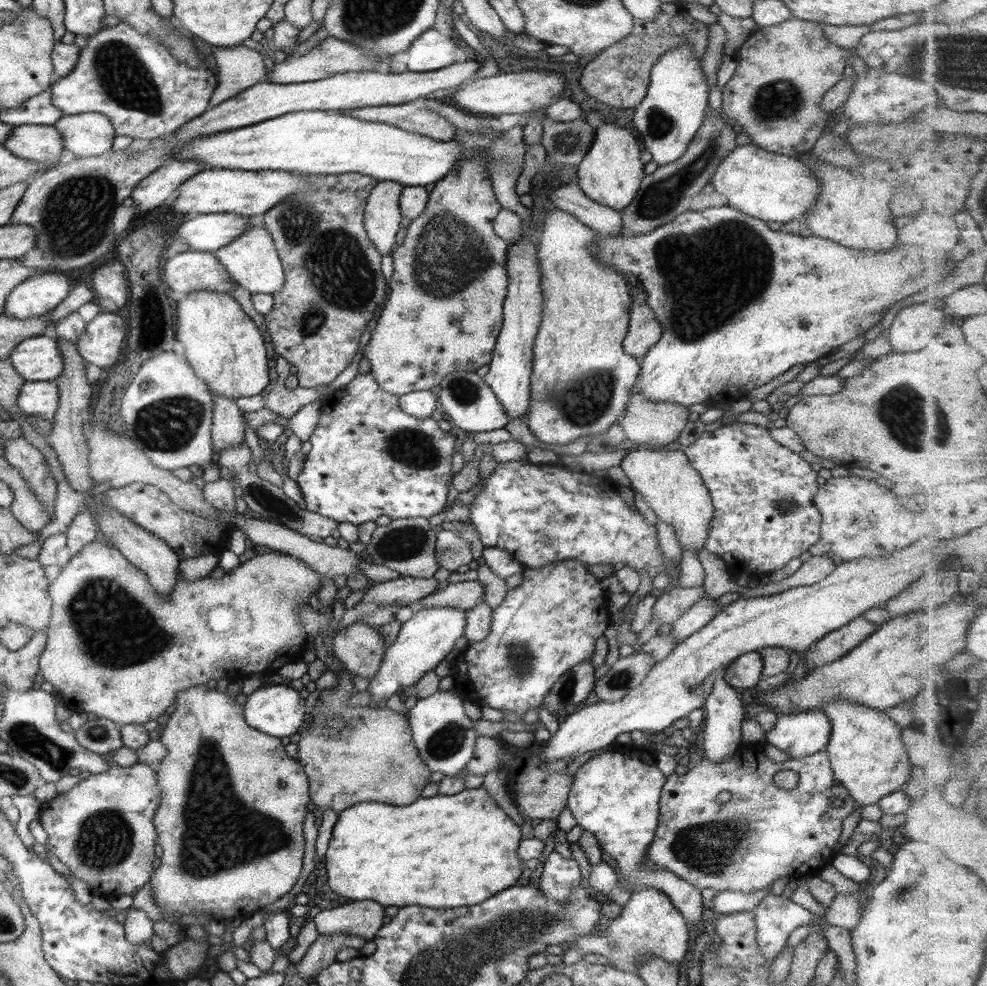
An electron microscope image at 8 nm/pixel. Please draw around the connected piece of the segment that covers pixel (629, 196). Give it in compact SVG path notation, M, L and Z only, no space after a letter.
M618 123L598 127L595 137L590 151L578 165L575 181L594 202L622 212L632 202L646 176L645 164L641 161L641 141L634 130L623 128Z

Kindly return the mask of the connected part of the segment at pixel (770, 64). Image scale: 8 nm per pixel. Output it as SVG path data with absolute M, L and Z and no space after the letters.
M792 16L790 19L777 24L776 26L760 26L756 32L752 33L752 36L748 37L748 40L744 41L744 44L741 44L741 47L736 52L735 57L737 67L735 69L734 76L728 80L728 83L721 91L723 95L722 117L725 119L734 120L735 129L746 132L753 145L759 147L760 149L766 150L767 152L796 158L803 153L811 152L826 127L833 123L834 119L832 114L824 112L822 106L820 106L822 103L822 98L824 97L824 94L832 88L832 86L835 86L837 82L843 80L844 77L842 72L844 72L844 68L850 64L854 56L855 54L852 53L851 50L831 41L828 28L822 29L822 25L818 23L800 20L799 18Z

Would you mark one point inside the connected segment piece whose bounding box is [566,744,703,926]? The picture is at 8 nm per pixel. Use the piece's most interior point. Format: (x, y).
(615, 794)

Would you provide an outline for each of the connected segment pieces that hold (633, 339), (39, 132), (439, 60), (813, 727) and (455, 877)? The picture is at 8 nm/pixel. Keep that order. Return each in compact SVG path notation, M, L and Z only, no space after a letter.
M632 301L628 332L623 340L624 352L641 361L648 349L661 339L662 333L663 328L655 312L645 302Z
M13 126L7 137L3 148L26 160L46 163L49 168L58 164L64 151L64 141L53 126Z
M436 29L423 32L408 51L408 70L432 72L456 63L456 50L464 44L459 37L446 37Z
M807 710L788 715L779 715L774 728L766 735L766 744L776 746L790 759L800 759L813 753L824 751L830 740L831 724L821 710Z
M481 786L464 789L452 796L437 793L432 797L420 797L410 806L363 802L340 811L324 865L329 888L350 900L373 900L385 907L400 908L410 904L428 908L472 906L516 885L524 868L517 855L521 840L521 827Z

